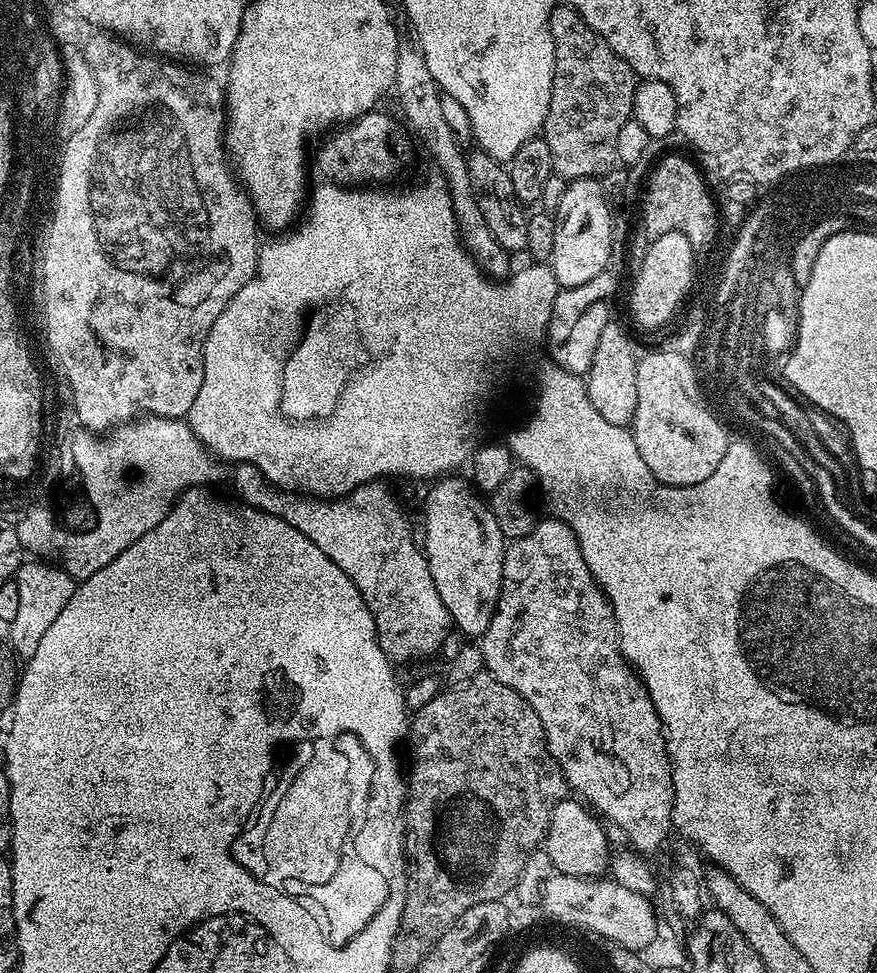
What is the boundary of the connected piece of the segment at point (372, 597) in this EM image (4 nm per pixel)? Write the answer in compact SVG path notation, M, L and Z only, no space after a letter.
M252 464L235 465L232 480L240 491L239 499L251 508L260 508L272 516L282 518L282 522L290 522L294 530L306 534L354 586L358 586L358 594L366 602L370 614L374 618L376 627L376 640L386 654L386 658L393 665L401 666L407 660L416 660L419 656L432 656L444 644L448 636L448 628L453 627L450 614L438 595L438 586L434 586L434 578L430 578L430 566L425 558L421 545L412 537L408 529L408 520L400 509L398 501L392 497L392 492L387 488L387 483L373 482L355 488L347 496L339 498L321 498L309 496L298 492L290 492L286 488L278 488L268 483L264 475Z

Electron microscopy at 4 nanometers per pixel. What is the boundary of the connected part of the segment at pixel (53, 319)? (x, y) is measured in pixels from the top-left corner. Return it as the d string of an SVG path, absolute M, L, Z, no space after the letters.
M92 34L88 41L83 41L82 47L86 62L90 62L90 70L94 70L94 82L98 82L98 103L92 111L92 120L84 124L84 132L76 132L76 140L68 144L68 153L59 154L64 159L64 180L60 180L60 206L56 209L56 224L52 224L52 240L48 240L48 260L44 260L44 292L48 292L48 332L52 336L53 348L56 349L60 360L69 367L73 388L76 389L77 404L79 409L75 417L84 423L83 427L94 434L104 434L109 430L120 427L121 424L129 423L143 416L165 416L171 420L179 420L187 417L190 406L194 406L194 398L198 398L198 390L202 387L204 352L200 349L200 340L204 340L204 332L208 332L208 324L216 320L216 312L225 308L228 296L238 294L246 282L256 277L256 264L260 261L261 237L256 237L258 229L258 217L252 211L252 202L248 199L239 179L234 175L230 167L230 161L224 150L224 130L226 127L226 92L218 81L204 70L193 70L180 62L173 62L167 58L157 58L152 54L145 54L137 50L133 45L111 35Z

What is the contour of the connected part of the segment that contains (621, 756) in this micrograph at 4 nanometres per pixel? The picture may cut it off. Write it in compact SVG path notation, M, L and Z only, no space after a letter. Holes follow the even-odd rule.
M555 518L541 519L534 530L526 534L526 538L518 538L505 547L500 597L490 618L490 626L479 637L478 649L484 659L487 675L498 678L502 686L510 686L510 690L515 692L520 688L520 668L526 668L528 674L524 678L528 680L528 686L532 686L534 692L542 692L526 694L526 702L534 706L534 714L544 716L544 706L560 706L560 710L556 710L552 728L556 732L556 738L564 740L566 748L550 750L550 754L564 771L569 789L601 817L609 816L616 820L617 826L628 835L629 842L638 851L654 851L667 838L668 832L673 831L672 761L668 759L664 724L656 713L648 687L640 681L635 668L620 652L620 636L616 632L614 610L598 581L590 574L586 558L582 558L580 543L574 530L570 530L570 526L566 526L564 521ZM510 578L530 578L522 580L522 584L526 586L518 588L524 590L520 594L522 600L518 600L522 618L520 632L514 624L516 600L512 614L510 596L512 592L516 592L516 586L510 588Z

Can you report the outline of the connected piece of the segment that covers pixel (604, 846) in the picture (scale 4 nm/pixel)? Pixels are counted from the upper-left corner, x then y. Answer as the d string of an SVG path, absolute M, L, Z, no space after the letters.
M565 798L558 802L558 806L554 806L542 848L550 854L552 867L559 875L600 878L609 871L608 836L599 822L601 823L579 799Z

